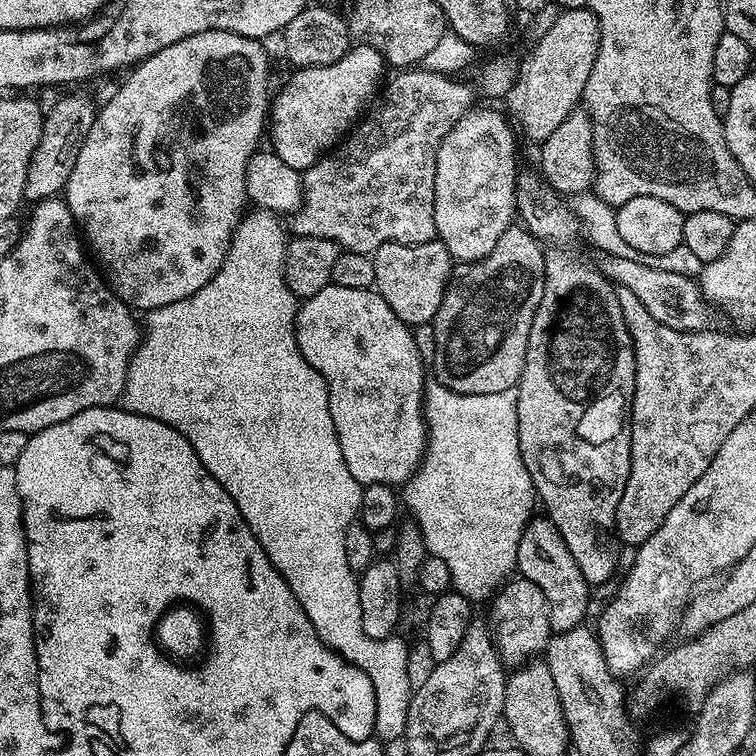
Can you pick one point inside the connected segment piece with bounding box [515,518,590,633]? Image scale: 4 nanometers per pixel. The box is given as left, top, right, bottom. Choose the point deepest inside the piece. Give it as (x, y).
(543, 558)

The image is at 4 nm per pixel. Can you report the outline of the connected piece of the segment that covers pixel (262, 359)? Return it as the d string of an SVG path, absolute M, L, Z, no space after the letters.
M252 210L241 216L240 225L236 227L236 233L232 236L232 245L228 247L228 253L224 259L224 265L216 273L210 282L202 290L198 290L193 296L182 298L178 302L170 302L161 308L151 309L147 313L148 321L142 324L142 339L132 355L126 374L126 386L122 397L122 407L125 412L142 414L146 418L154 418L158 422L166 422L174 430L178 430L194 446L202 466L224 487L226 494L234 498L242 518L250 526L250 530L258 538L262 550L270 558L270 562L278 570L278 574L290 586L294 598L306 610L306 618L314 626L318 638L326 647L337 652L343 660L349 660L354 666L358 666L370 678L374 686L374 698L376 699L376 730L375 735L381 741L399 741L406 730L406 714L412 701L414 680L408 677L408 648L399 640L399 635L393 634L382 638L370 638L366 630L362 630L362 602L360 601L360 581L352 572L346 560L346 530L357 519L360 510L360 494L362 485L350 474L346 466L346 458L342 458L342 446L338 446L338 434L334 430L334 418L330 418L330 398L328 387L302 358L302 350L298 350L296 341L296 310L298 297L286 286L284 281L284 250L286 247L286 232L275 215L263 210Z

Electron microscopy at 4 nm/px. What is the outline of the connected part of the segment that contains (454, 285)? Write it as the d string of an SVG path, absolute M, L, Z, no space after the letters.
M511 226L506 229L497 245L486 257L472 263L457 263L454 271L448 278L448 288L442 298L442 306L438 306L438 314L433 318L431 326L436 339L436 354L430 361L430 368L434 371L434 379L442 386L454 390L458 394L498 394L507 388L516 388L520 383L520 375L526 362L526 346L530 338L530 326L534 322L534 314L540 305L540 299L544 293L544 254L545 249L541 241L537 240L527 228L523 226Z

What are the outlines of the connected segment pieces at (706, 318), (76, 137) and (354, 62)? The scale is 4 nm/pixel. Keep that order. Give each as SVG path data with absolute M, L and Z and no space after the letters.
M597 249L590 258L593 267L617 287L633 291L642 306L646 307L655 321L679 332L707 331L711 326L713 311L700 292L699 283L689 276L674 274L673 271L658 270L657 267L644 266L630 258L621 258Z
M64 96L45 111L42 138L38 150L34 150L34 158L30 158L30 170L26 170L25 201L50 200L67 189L74 162L78 162L78 150L82 150L82 142L86 142L86 134L90 134L90 126L96 121L97 109L89 97L88 100L84 96Z
M357 43L345 56L338 58L338 62L317 68L301 68L293 71L294 74L285 82L284 89L277 96L275 93L270 104L271 151L275 152L278 158L282 158L282 162L286 162L286 166L303 174L307 168L314 166L314 162L318 162L324 155L331 153L341 138L347 137L350 129L361 119L362 113L369 107L368 99L372 95L372 99L377 95L382 84L380 75L384 71L386 71L386 65L382 54L378 54L378 50L362 43Z

